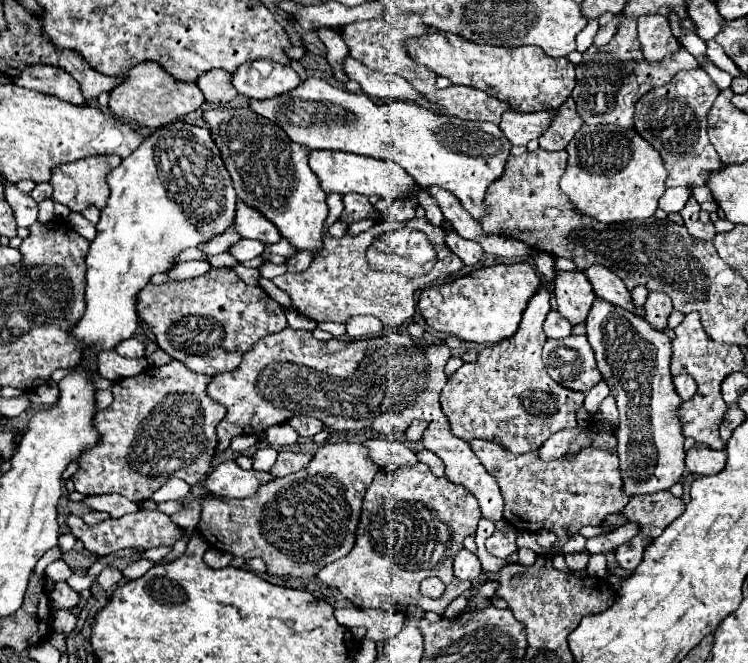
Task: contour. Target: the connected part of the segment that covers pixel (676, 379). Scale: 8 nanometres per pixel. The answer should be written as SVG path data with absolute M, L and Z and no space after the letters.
M673 376L673 386L675 386L679 398L683 398L683 400L691 398L695 394L695 388L697 388L695 380L691 376Z

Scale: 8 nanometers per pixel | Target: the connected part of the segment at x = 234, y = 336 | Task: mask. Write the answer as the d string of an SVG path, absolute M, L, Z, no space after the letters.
M211 268L207 274L177 282L177 284L149 284L139 292L137 304L141 320L151 326L161 350L165 350L173 360L183 362L189 370L201 374L219 374L235 370L247 350L251 350L267 334L281 332L287 326L285 310L271 296L265 294L261 286L245 284L233 268Z

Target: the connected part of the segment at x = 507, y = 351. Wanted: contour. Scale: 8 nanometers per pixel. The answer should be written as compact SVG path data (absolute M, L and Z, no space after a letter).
M543 282L527 302L517 332L511 338L485 346L477 362L463 364L449 376L441 390L441 408L449 420L451 434L461 440L499 440L511 452L523 454L539 448L557 430L577 424L577 412L583 406L585 394L557 384L541 362L541 346L547 340L543 320L549 310L549 290Z

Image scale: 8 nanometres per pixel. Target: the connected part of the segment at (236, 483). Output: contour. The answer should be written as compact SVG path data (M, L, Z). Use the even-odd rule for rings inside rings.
M225 460L221 462L205 480L205 488L211 494L227 496L227 498L249 498L257 492L257 488L265 482L271 482L271 472L259 472L259 470L243 470L237 466L237 462Z

